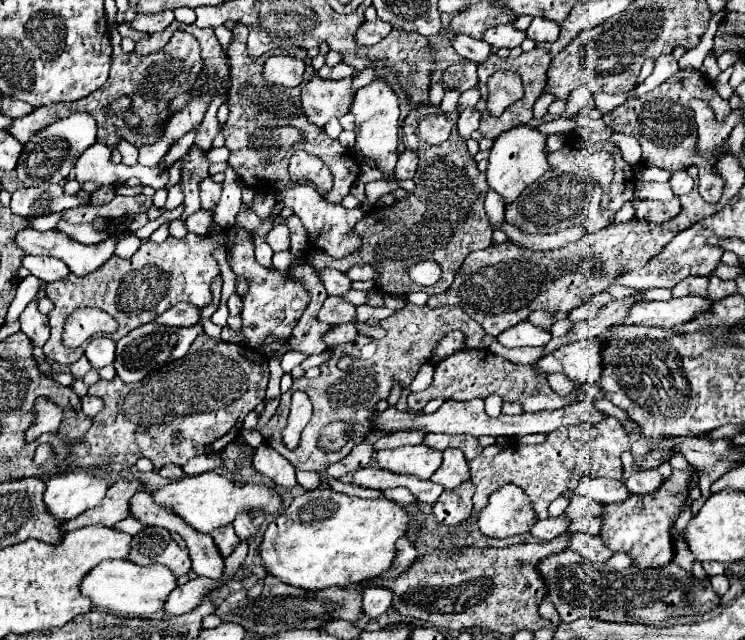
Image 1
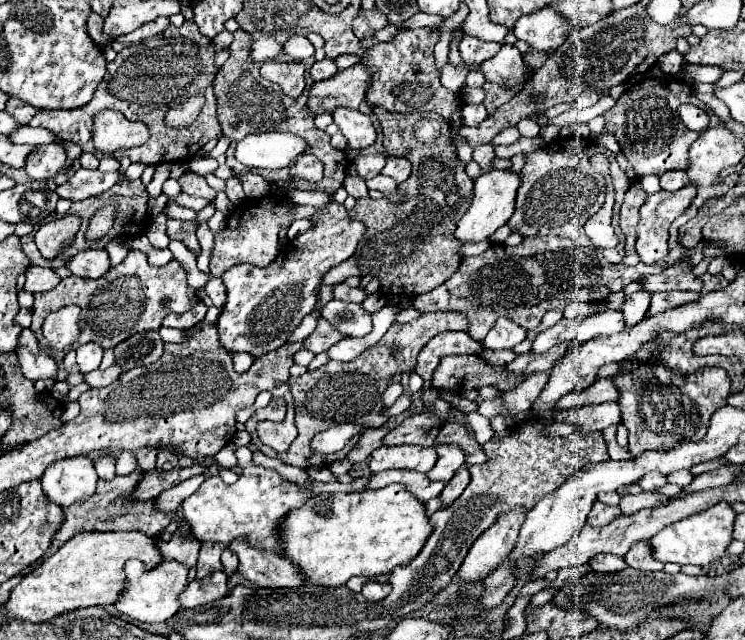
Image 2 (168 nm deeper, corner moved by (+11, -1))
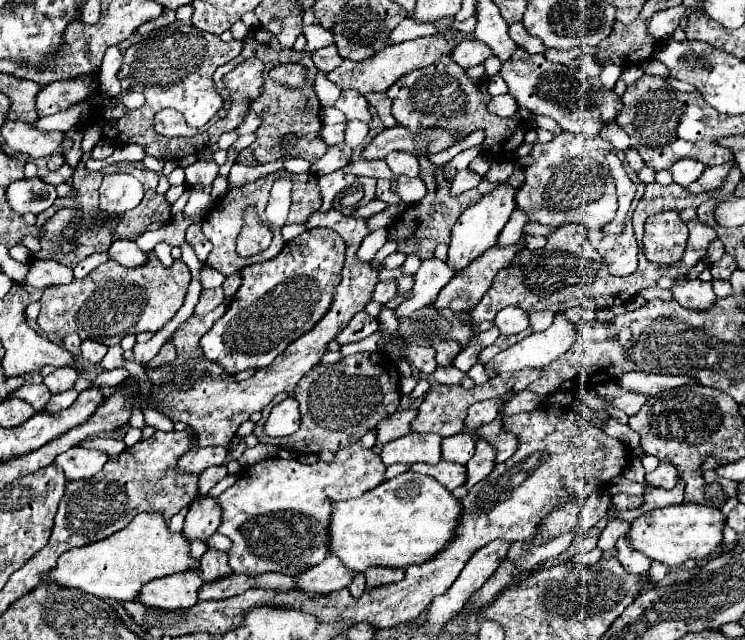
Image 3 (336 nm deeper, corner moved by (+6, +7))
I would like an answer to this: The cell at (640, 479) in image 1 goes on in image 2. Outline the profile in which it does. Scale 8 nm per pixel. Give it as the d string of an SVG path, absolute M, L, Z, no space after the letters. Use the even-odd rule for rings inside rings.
M645 473L645 477L641 477L639 481L639 487L643 491L657 491L665 483L667 483L667 477L663 473Z

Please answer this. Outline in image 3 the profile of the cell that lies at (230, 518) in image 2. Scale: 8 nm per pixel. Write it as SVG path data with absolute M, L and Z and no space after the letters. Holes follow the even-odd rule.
M360 443L340 449L334 463L318 461L314 465L304 465L296 459L270 457L252 467L246 467L244 473L238 475L238 481L216 497L222 511L218 533L232 539L232 547L228 551L232 573L254 577L266 571L274 571L294 577L294 573L300 573L302 569L308 569L310 565L322 561L328 555L324 529L330 515L330 501L342 501L362 495L366 489L382 483L384 471L386 467L382 465L380 455L376 455L372 449L362 449Z

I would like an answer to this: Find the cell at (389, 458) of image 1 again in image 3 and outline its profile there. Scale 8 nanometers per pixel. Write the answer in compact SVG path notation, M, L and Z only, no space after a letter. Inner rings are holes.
M408 433L402 439L394 439L382 447L382 463L430 463L440 461L440 437L438 435L418 435Z

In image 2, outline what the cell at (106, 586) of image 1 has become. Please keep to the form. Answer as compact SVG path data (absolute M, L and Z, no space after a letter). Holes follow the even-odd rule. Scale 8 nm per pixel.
M129 561L125 565L125 573L127 573L129 587L115 603L115 609L121 615L127 615L143 623L159 623L159 621L167 621L181 609L179 595L185 591L185 585L189 585L189 579L187 579L189 567L177 561L163 561L163 565L157 565L155 569L145 571L141 561Z

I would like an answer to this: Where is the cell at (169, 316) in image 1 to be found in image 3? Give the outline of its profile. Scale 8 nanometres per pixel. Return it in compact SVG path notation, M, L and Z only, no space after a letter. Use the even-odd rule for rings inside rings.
M216 287L216 289L204 289L202 295L200 295L198 305L194 307L194 315L206 315L214 307L218 307L222 301L224 301L224 297L222 297L222 289L220 287Z

